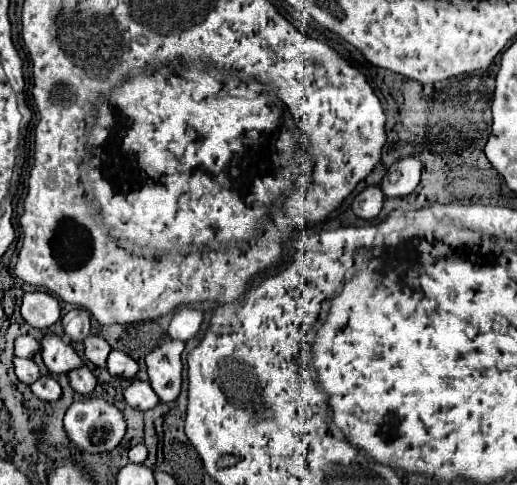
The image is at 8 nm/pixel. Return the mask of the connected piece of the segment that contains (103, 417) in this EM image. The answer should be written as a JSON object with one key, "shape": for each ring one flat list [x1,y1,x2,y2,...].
{"shape":[[84,398,80,402,74,402,68,410,66,410,66,416,64,416,64,428,66,428,66,434,68,438,84,452,90,452,90,454,98,454,98,452,110,452,114,450,120,440,124,438,126,434,126,422,124,422,124,416,122,412,102,400,102,398]]}

